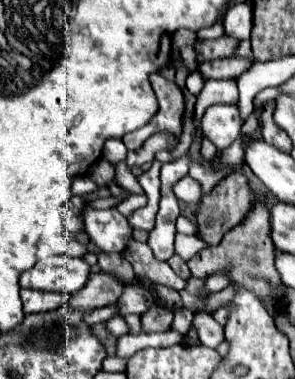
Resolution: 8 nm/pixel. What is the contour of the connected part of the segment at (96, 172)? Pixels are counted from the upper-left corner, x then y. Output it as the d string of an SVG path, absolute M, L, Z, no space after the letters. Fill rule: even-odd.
M101 159L101 161L99 160L99 162L91 166L87 175L102 188L113 181L116 169L115 166L108 163L105 159Z

